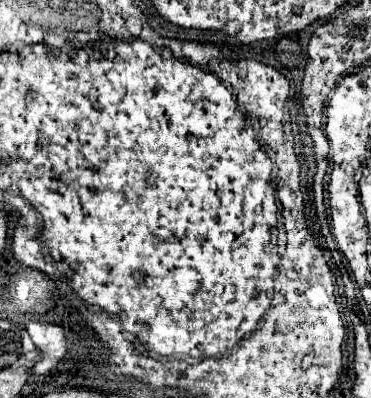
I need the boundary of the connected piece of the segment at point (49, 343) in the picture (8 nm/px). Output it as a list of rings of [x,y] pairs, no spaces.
[[[29,322],[27,332],[35,346],[41,350],[41,360],[35,363],[31,371],[36,376],[45,376],[67,354],[65,330],[53,322]]]

